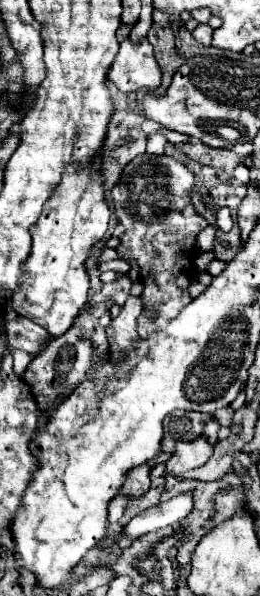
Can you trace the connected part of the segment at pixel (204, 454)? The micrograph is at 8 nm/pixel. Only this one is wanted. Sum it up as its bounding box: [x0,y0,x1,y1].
[166,435,214,475]

